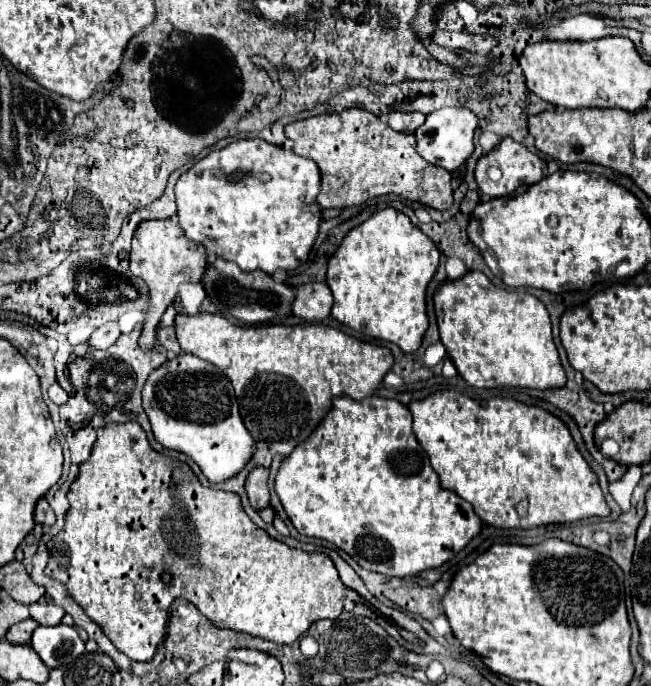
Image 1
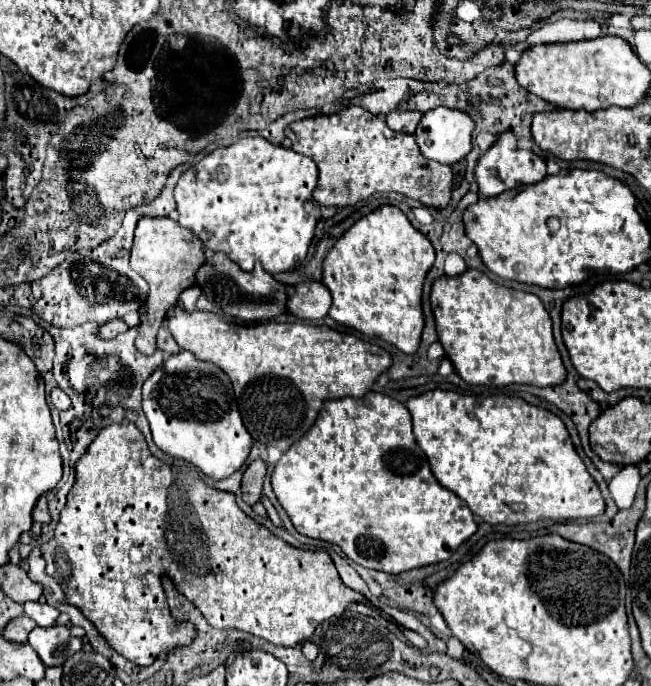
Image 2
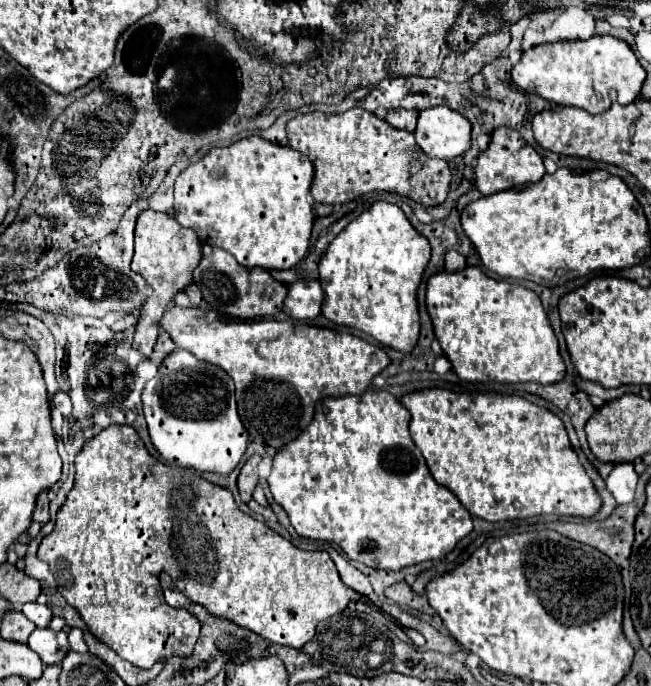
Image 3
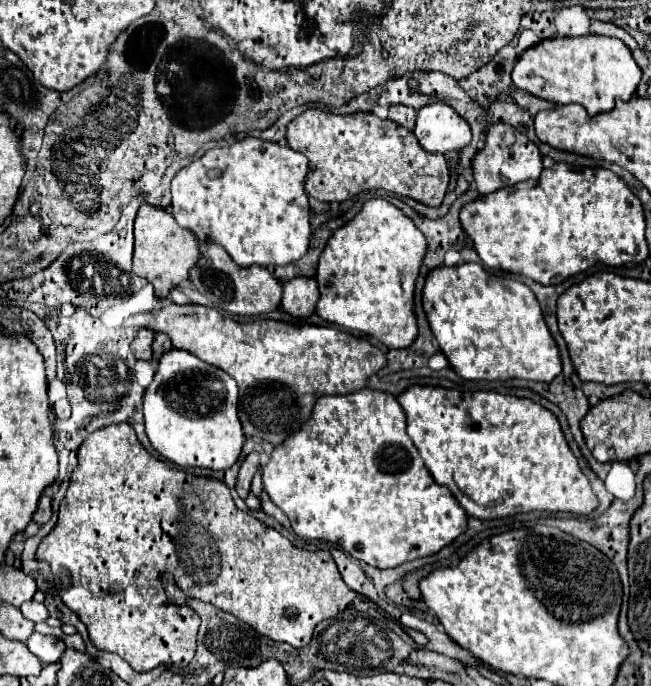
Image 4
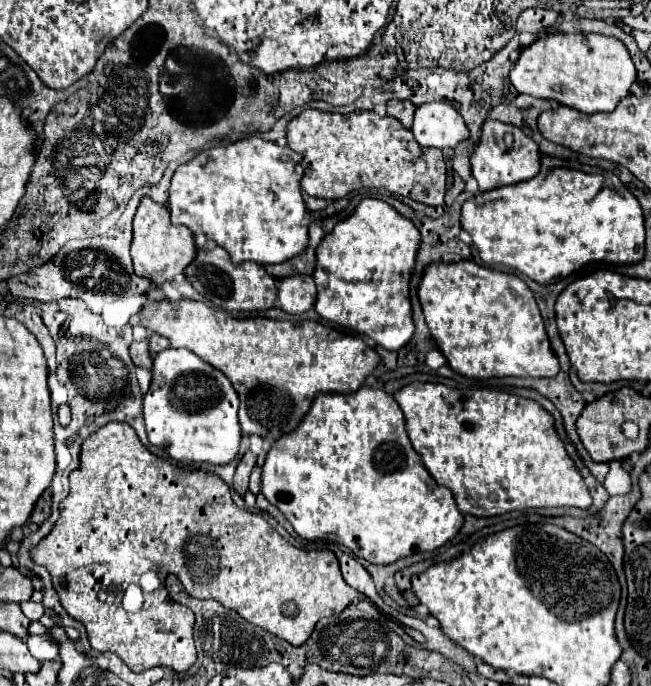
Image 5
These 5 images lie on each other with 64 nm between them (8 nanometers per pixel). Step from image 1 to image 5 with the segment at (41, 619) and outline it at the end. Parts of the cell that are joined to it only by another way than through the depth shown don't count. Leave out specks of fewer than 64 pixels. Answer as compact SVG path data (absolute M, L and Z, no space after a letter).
M32 600L22 602L20 608L22 608L22 612L24 612L24 616L26 616L28 620L40 620L42 614L44 614L44 606L38 604L38 602L32 602Z

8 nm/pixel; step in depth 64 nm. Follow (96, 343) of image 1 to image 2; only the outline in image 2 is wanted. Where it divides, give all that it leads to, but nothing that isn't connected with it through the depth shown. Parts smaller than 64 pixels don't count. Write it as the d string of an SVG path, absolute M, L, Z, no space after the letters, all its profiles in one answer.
M110 320L98 332L100 332L102 340L110 340L110 338L116 338L118 334L122 334L124 330L126 330L126 324L122 320Z

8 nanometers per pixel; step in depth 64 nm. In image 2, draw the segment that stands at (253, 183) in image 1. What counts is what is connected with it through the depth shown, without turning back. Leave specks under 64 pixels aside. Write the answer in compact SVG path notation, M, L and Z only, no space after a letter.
M260 136L242 138L232 146L216 148L206 154L196 166L180 176L174 188L178 222L200 238L206 248L224 252L242 270L254 270L254 266L260 264L270 274L288 272L306 258L314 238L314 228L320 218L320 206L312 198L316 184L318 168L312 158L296 154L284 146L274 146Z

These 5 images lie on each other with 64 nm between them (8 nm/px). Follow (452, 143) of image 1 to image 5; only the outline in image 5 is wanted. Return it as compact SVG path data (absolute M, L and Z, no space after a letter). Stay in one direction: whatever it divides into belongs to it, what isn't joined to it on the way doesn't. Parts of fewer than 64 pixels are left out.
M428 102L418 106L412 132L420 146L438 150L456 148L470 136L462 116L448 102Z

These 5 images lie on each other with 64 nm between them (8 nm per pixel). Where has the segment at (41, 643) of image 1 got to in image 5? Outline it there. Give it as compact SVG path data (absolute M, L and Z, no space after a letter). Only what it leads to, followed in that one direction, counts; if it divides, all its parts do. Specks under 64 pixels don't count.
M30 634L26 638L26 644L28 644L28 650L32 652L32 656L40 662L48 662L48 660L58 658L58 640L52 638L50 634L44 634L44 636Z

